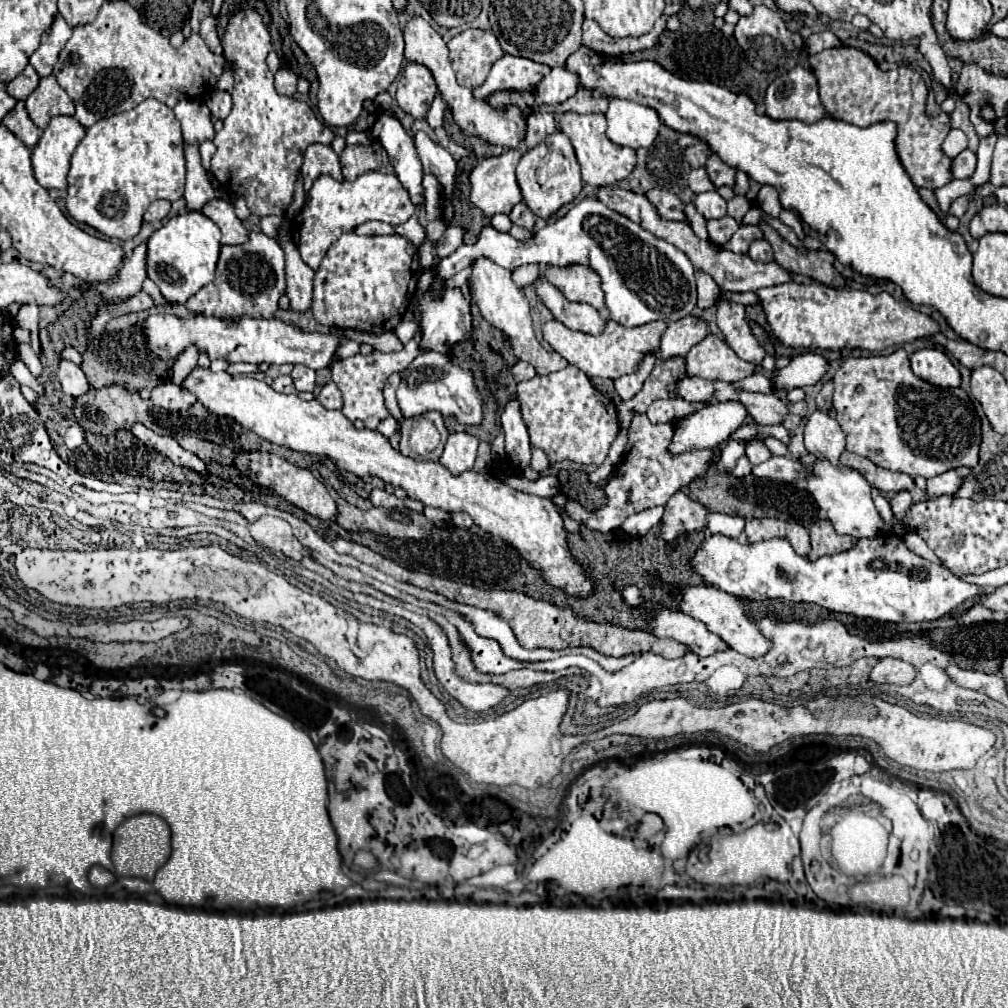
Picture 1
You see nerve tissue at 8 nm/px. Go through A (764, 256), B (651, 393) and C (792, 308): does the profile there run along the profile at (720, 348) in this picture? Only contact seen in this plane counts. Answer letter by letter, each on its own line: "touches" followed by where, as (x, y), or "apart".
A: apart
B: touches (685, 366)
C: apart

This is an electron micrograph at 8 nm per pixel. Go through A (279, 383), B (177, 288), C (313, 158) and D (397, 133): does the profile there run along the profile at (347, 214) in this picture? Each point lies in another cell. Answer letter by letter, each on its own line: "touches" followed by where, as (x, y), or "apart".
A: apart
B: apart
C: touches (320, 176)
D: touches (407, 190)

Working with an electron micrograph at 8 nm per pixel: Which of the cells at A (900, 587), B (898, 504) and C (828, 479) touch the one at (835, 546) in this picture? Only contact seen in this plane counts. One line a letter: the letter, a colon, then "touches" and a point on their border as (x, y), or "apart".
A: touches (832, 554)
B: apart
C: touches (837, 532)

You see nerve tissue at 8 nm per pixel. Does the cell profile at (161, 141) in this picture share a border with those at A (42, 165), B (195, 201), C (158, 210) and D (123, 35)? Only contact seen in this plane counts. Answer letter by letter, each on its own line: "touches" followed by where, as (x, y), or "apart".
A: touches (71, 157)
B: touches (185, 168)
C: touches (152, 202)
D: touches (132, 107)

